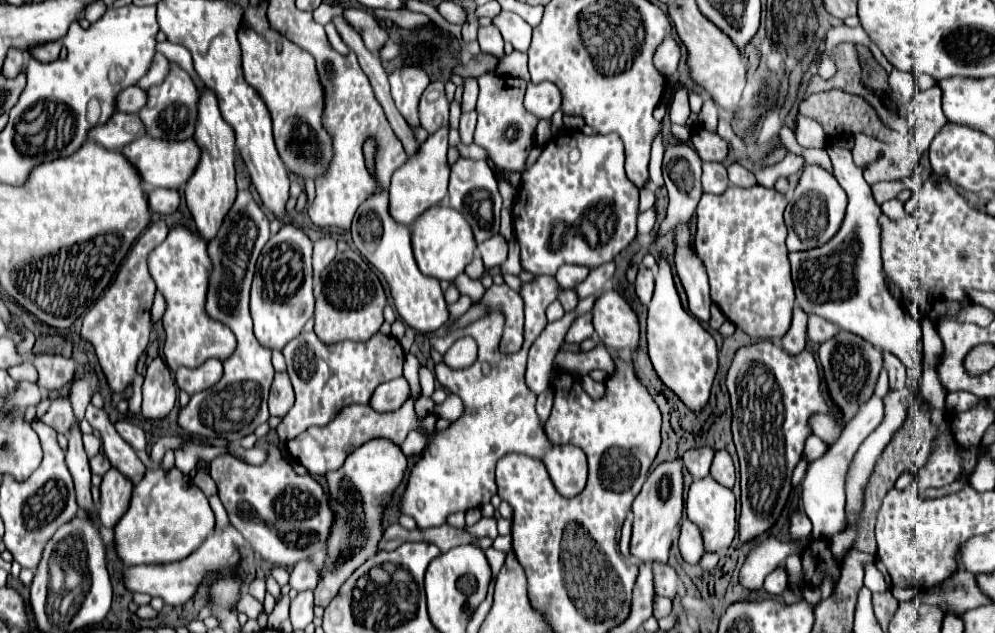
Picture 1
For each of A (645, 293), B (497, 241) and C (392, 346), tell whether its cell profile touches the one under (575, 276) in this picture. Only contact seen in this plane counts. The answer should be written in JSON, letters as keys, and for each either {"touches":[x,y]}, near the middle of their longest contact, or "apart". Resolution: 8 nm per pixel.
{"A":"apart","B":"apart","C":"apart"}

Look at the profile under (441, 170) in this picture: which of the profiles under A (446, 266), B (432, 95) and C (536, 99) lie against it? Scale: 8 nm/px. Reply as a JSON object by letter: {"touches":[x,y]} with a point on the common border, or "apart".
{"A":{"touches":[424,211]},"B":{"touches":[438,129]},"C":"apart"}

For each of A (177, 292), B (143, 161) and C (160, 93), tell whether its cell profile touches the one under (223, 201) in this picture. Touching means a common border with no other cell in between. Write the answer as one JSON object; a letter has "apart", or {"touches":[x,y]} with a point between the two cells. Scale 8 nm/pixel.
{"A":{"touches":[201,236]},"B":{"touches":[196,163]},"C":{"touches":[196,115]}}

